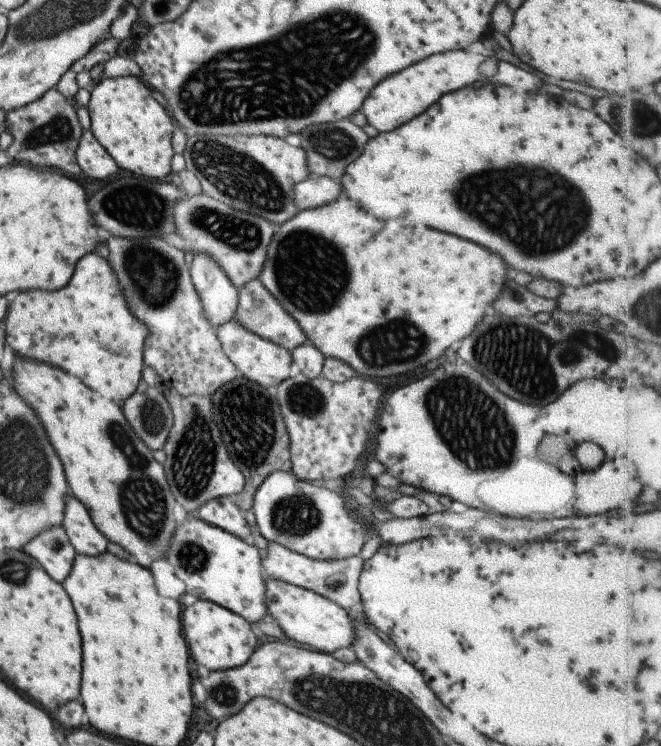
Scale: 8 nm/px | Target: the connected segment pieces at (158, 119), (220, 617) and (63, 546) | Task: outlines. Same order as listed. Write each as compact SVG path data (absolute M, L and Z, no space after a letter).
M119 76L119 78L99 80L89 92L86 109L91 120L91 135L111 156L117 168L130 172L135 177L143 177L147 181L165 178L170 173L170 160L174 154L170 144L174 124L171 124L166 109L155 102L151 88L145 85L139 77Z
M197 600L191 606L185 607L181 614L181 626L183 626L183 636L189 648L189 654L195 658L197 664L207 666L209 670L229 670L245 664L249 656L255 651L257 638L251 632L251 626L237 614L207 602L207 600Z
M49 526L47 530L39 532L27 544L23 544L21 551L45 568L47 576L59 584L67 580L65 576L69 574L76 554L62 526Z

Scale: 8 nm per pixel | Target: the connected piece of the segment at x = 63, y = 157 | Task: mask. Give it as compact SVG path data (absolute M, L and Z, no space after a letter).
M48 89L38 100L23 106L23 108L8 112L5 116L5 125L8 126L8 130L5 132L12 137L9 152L15 152L17 162L27 162L27 164L37 166L37 168L55 168L67 176L82 178L82 173L75 164L75 148L77 148L77 142L81 138L82 128L77 121L75 110L55 89Z

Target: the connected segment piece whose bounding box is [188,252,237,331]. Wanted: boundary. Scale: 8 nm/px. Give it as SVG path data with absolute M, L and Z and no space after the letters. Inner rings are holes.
M195 254L190 266L191 284L199 296L203 316L216 331L237 308L237 288L207 254Z

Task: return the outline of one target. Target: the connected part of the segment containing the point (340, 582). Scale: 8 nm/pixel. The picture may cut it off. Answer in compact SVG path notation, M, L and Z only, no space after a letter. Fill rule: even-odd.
M267 541L267 545L267 554L260 556L264 577L283 580L291 586L315 592L331 602L339 604L345 611L354 607L355 604L360 604L357 586L363 561L359 556L351 556L343 560L311 560L311 558L291 552L275 542Z

